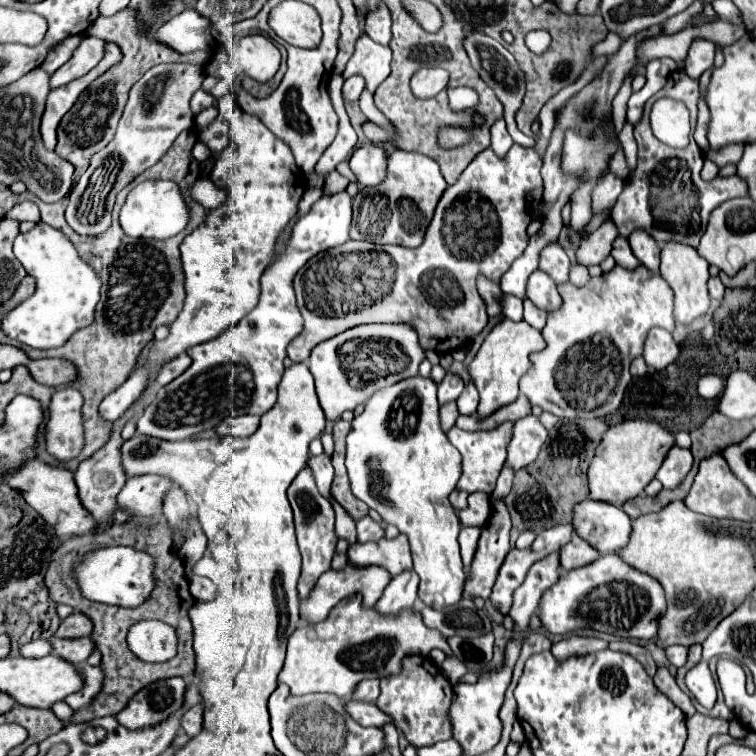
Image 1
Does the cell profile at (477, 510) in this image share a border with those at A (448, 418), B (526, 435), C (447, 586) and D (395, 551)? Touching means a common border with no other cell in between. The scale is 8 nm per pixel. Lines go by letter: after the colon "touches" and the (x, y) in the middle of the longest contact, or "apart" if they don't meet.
A: apart
B: apart
C: touches (458, 518)
D: apart

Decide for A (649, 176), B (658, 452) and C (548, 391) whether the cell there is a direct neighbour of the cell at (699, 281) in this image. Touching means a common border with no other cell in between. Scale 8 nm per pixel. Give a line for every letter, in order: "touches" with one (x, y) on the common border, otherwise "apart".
A: touches (680, 242)
B: apart
C: touches (673, 295)

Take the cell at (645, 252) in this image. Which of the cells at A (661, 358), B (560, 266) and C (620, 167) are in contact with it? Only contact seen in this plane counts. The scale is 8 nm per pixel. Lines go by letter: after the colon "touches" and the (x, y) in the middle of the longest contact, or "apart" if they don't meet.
A: apart
B: apart
C: apart

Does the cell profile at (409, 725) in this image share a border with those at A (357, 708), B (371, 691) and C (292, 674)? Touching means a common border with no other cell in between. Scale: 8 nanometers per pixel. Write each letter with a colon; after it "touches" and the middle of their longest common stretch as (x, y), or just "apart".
A: touches (383, 712)
B: touches (379, 691)
C: touches (401, 662)

